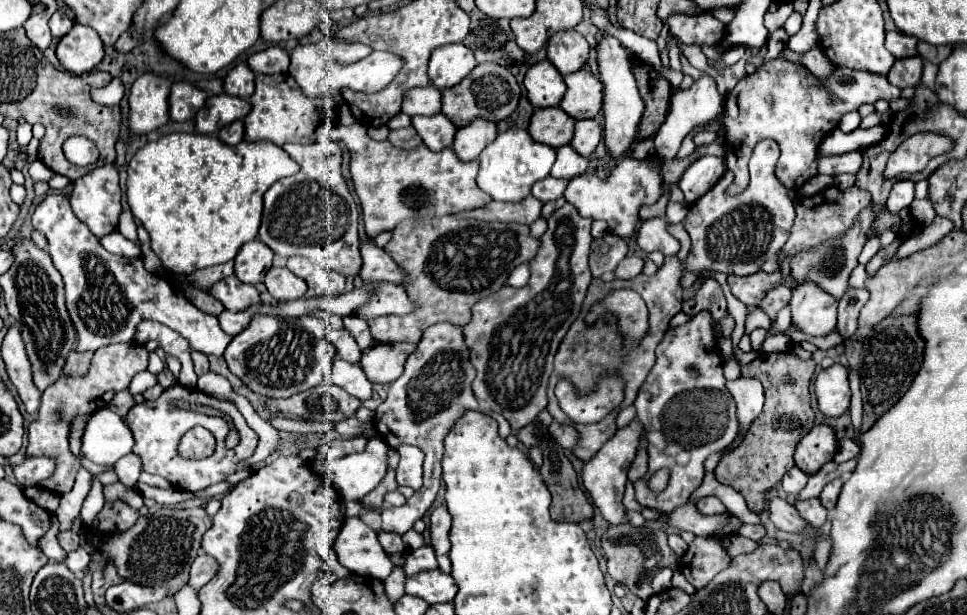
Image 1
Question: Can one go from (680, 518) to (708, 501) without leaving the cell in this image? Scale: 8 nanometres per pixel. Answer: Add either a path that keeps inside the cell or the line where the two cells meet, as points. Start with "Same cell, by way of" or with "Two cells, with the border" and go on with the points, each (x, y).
Two cells, with the border (696, 503), (697, 508), (703, 514), (713, 516), (729, 514)

